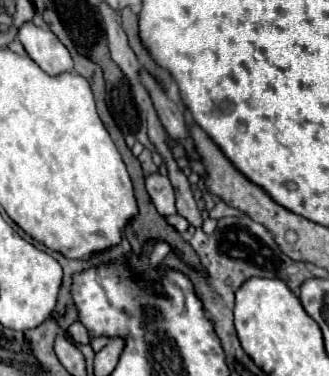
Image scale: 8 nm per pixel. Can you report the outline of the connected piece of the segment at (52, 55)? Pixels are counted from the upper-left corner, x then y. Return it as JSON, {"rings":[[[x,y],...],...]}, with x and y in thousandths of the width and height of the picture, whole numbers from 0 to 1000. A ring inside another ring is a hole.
{"rings":[[[100,61],[58,77],[58,109],[70,114],[88,152],[155,205],[185,194],[222,194],[228,173],[204,125],[149,77],[119,77]]]}

